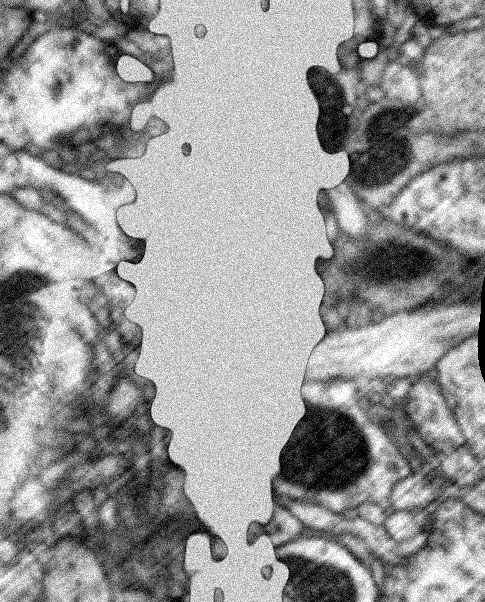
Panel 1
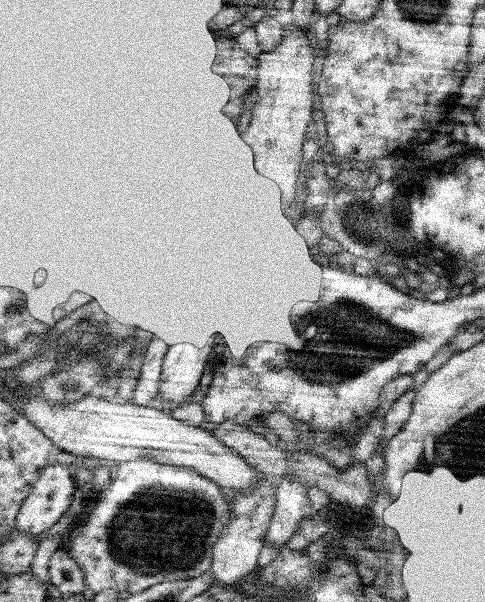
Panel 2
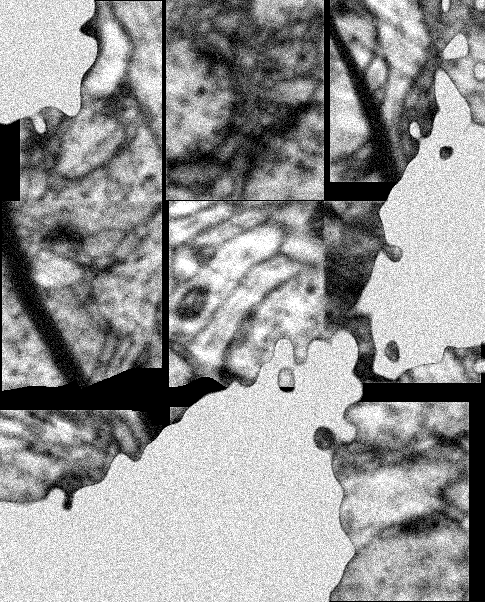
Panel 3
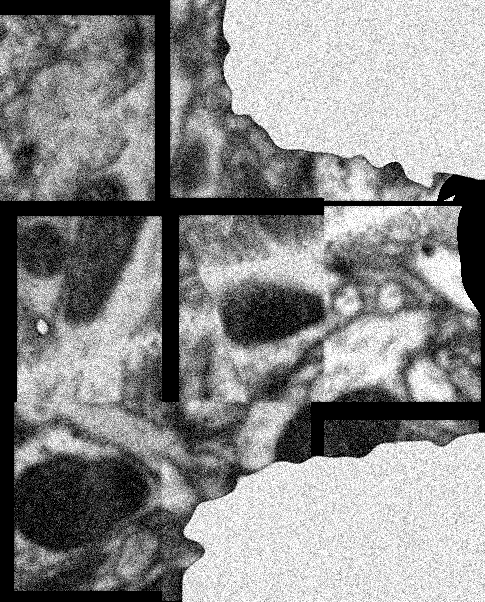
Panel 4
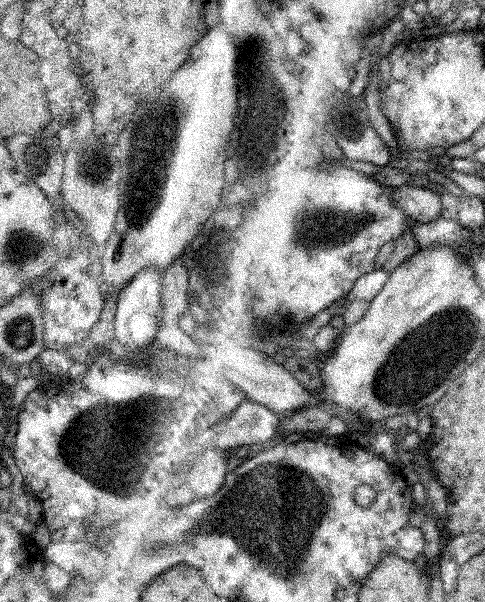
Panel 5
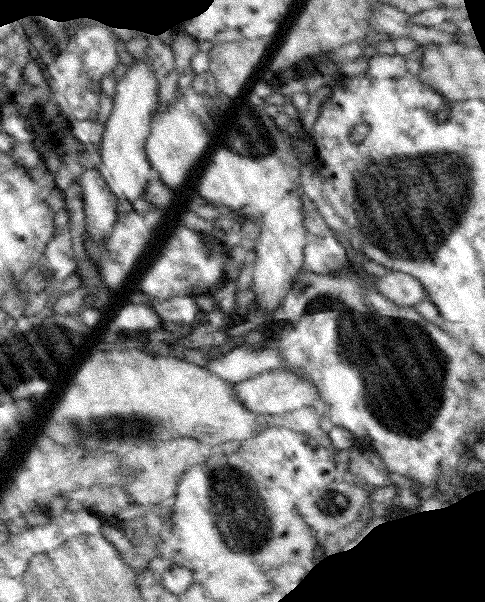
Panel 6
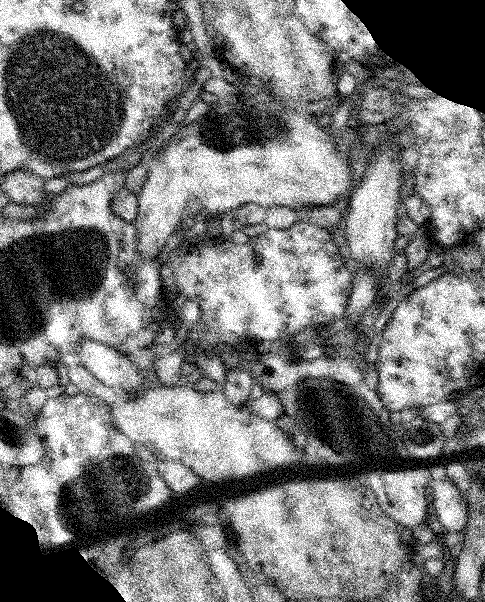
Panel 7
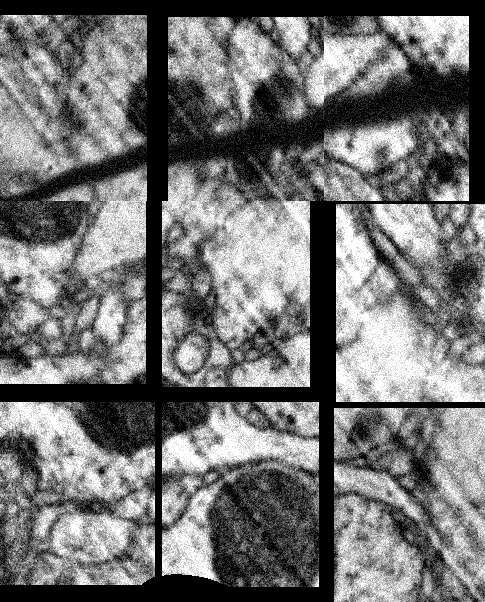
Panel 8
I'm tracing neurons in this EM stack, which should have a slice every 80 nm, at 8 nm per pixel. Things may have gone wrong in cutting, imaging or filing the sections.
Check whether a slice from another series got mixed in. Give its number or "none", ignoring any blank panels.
none

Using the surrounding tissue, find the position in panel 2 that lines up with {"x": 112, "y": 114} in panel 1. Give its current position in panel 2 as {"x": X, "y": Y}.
{"x": 423, "y": 237}

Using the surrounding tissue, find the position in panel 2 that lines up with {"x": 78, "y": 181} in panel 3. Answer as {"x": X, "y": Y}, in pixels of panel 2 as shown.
{"x": 11, "y": 515}

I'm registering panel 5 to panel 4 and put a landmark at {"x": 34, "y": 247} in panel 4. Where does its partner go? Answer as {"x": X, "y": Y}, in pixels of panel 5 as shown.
{"x": 88, "y": 161}

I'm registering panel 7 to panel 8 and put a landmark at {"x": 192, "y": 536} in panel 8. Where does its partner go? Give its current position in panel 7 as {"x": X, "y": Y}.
{"x": 8, "y": 143}

